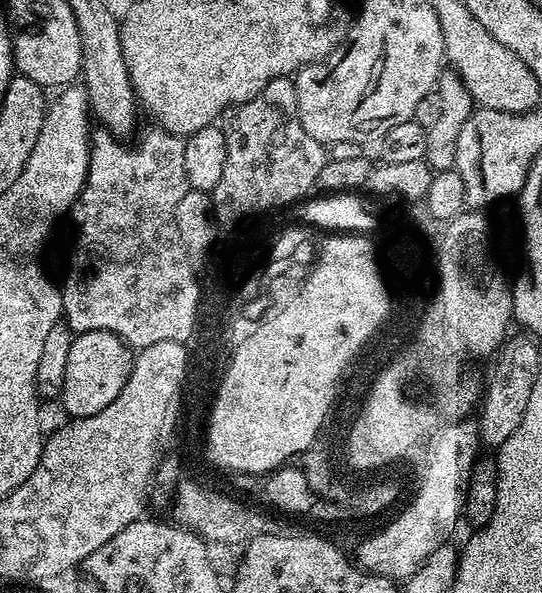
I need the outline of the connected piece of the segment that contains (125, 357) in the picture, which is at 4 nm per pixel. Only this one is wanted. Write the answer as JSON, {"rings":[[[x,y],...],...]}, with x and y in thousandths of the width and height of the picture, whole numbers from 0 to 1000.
{"rings":[[[197,556],[140,562],[131,577],[131,597],[124,597],[124,631],[109,676],[111,686],[120,686],[122,703],[183,698],[183,691],[205,685],[205,678],[220,671],[220,658],[234,651],[247,605],[247,589]]]}

